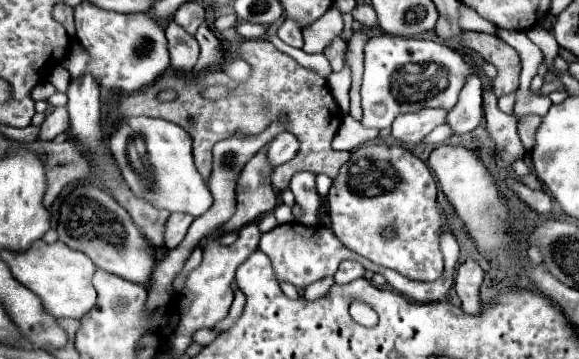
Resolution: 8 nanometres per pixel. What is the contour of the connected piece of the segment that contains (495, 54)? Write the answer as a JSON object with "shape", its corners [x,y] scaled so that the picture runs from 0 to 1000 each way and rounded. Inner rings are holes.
{"shape":[[[801,86],[794,103],[794,125],[812,125],[812,136],[829,148],[839,175],[850,175],[860,192],[860,209],[850,226],[850,248],[857,270],[895,248],[898,159],[877,120],[870,120],[857,97]]]}

